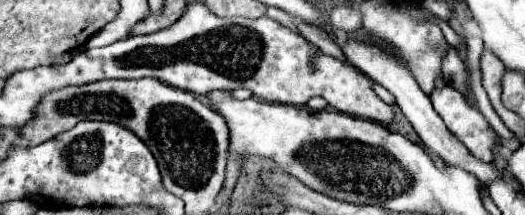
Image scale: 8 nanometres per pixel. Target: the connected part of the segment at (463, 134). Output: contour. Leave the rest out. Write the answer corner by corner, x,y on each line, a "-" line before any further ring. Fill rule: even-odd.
442,75
438,78
436,79
436,88
429,96
434,109
443,119
448,130
466,146
474,158
478,158
482,162
492,162
492,150
500,148
496,132
488,126
488,122
484,120
484,116
476,108
468,106
468,102
464,100
462,94
458,94
452,86
446,84
-
438,78
442,78
442,82
438,82
-
462,106
466,106
466,108
462,108

